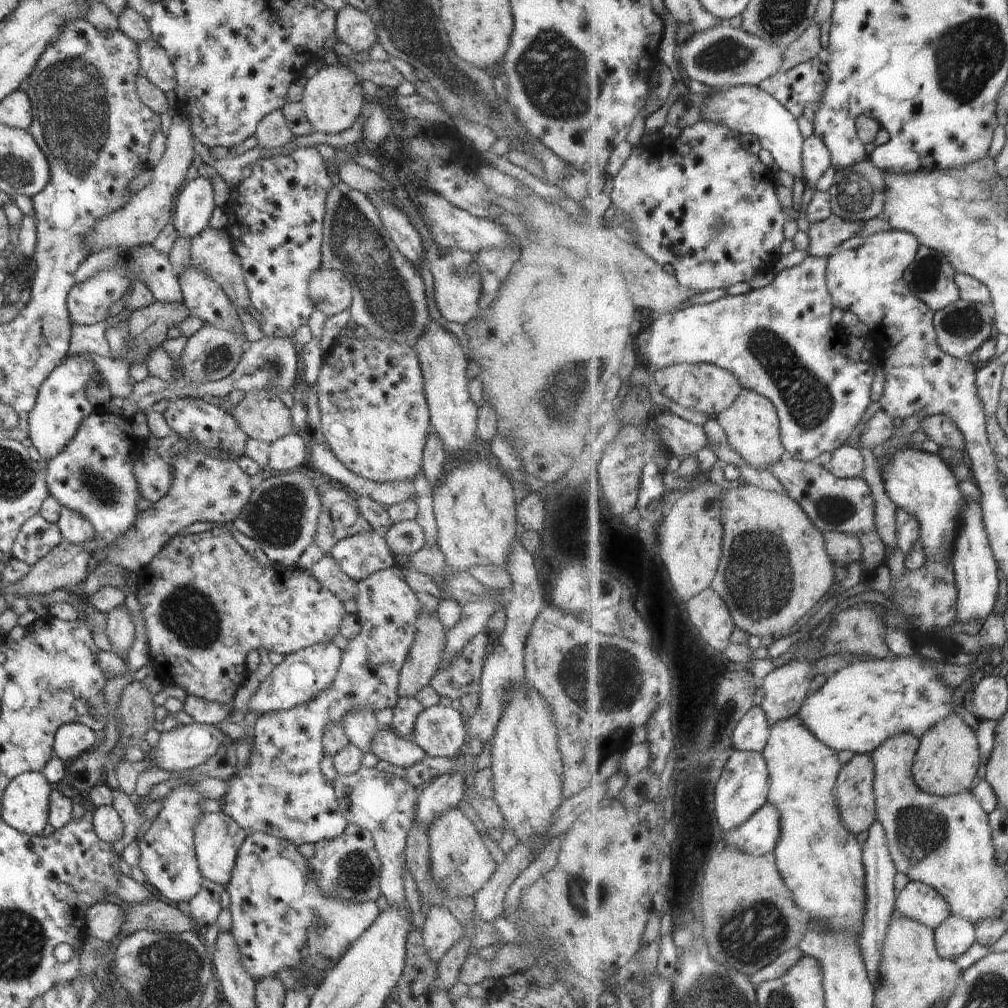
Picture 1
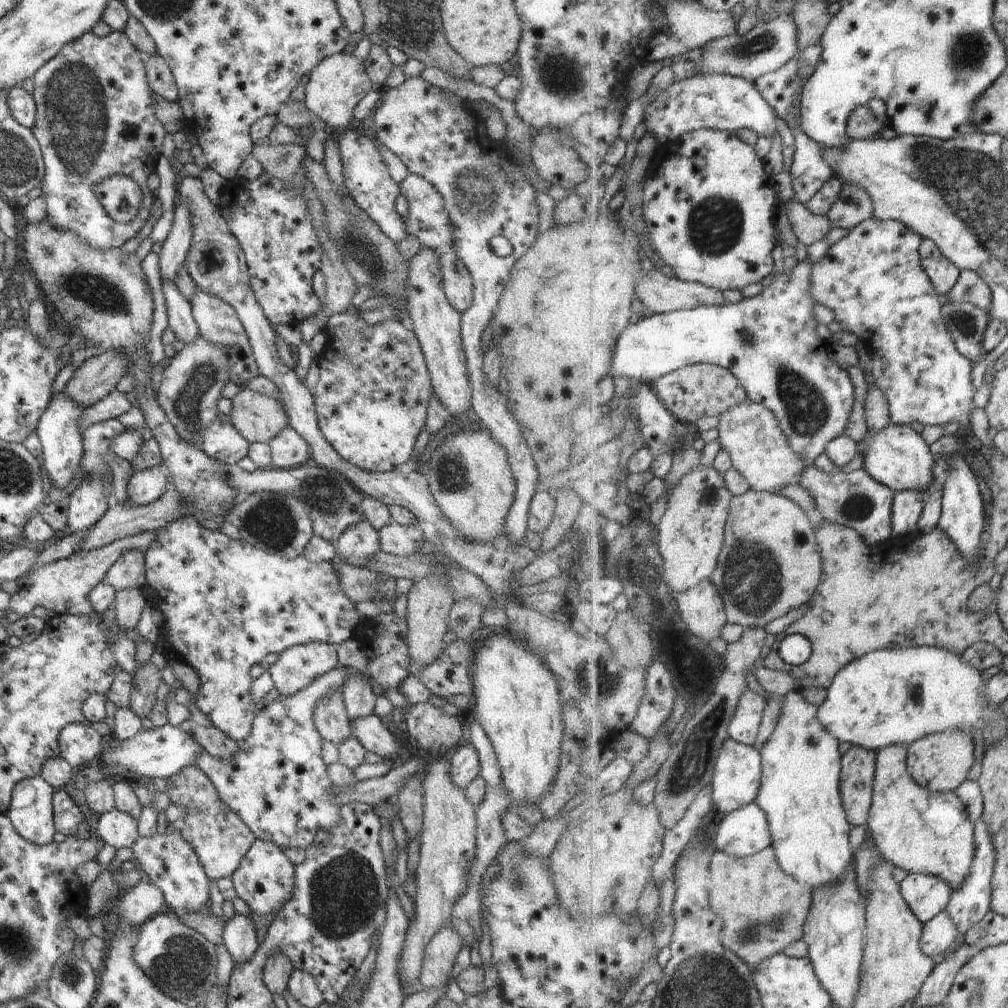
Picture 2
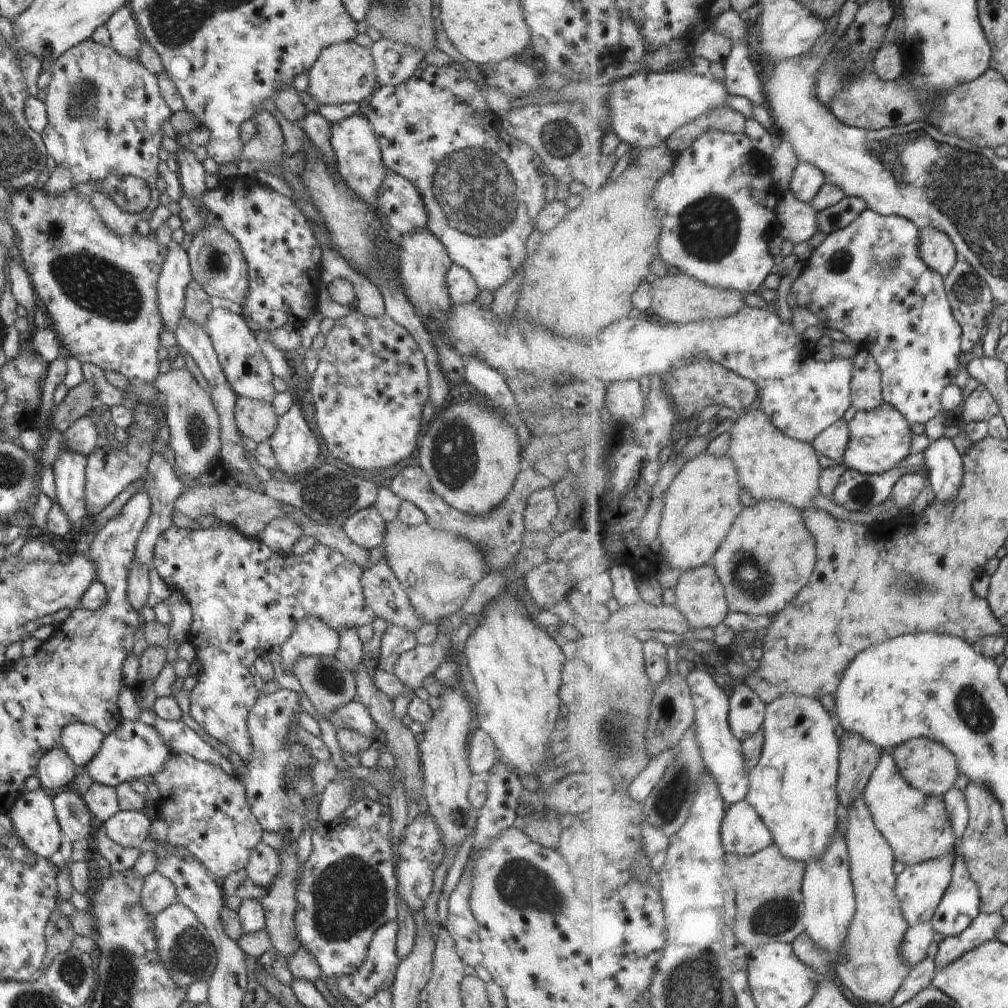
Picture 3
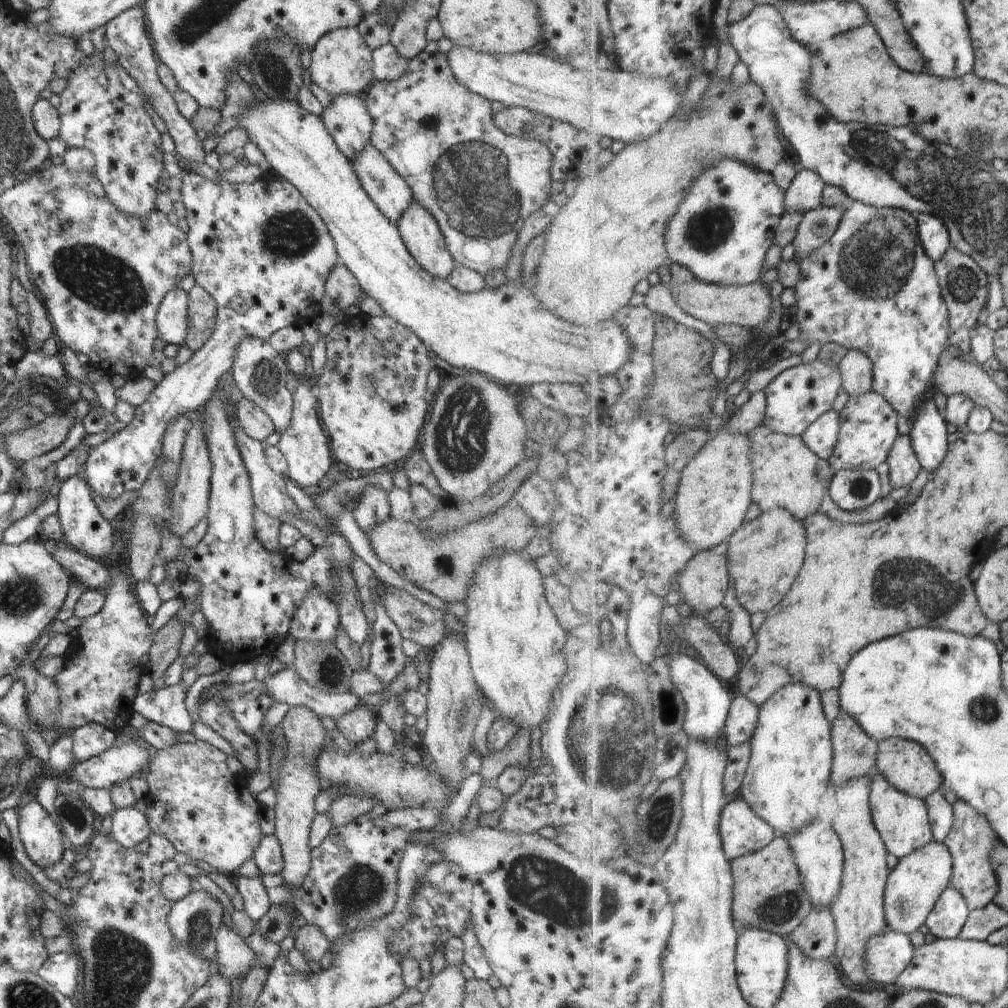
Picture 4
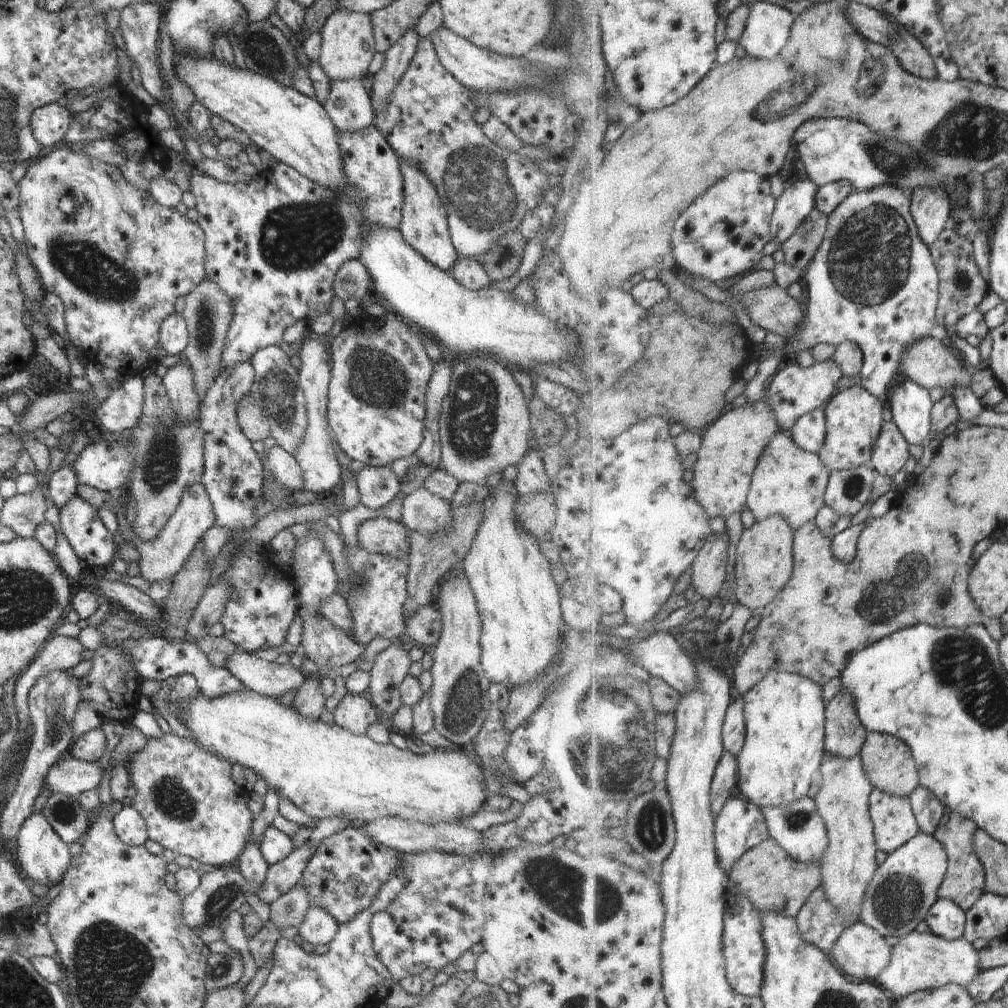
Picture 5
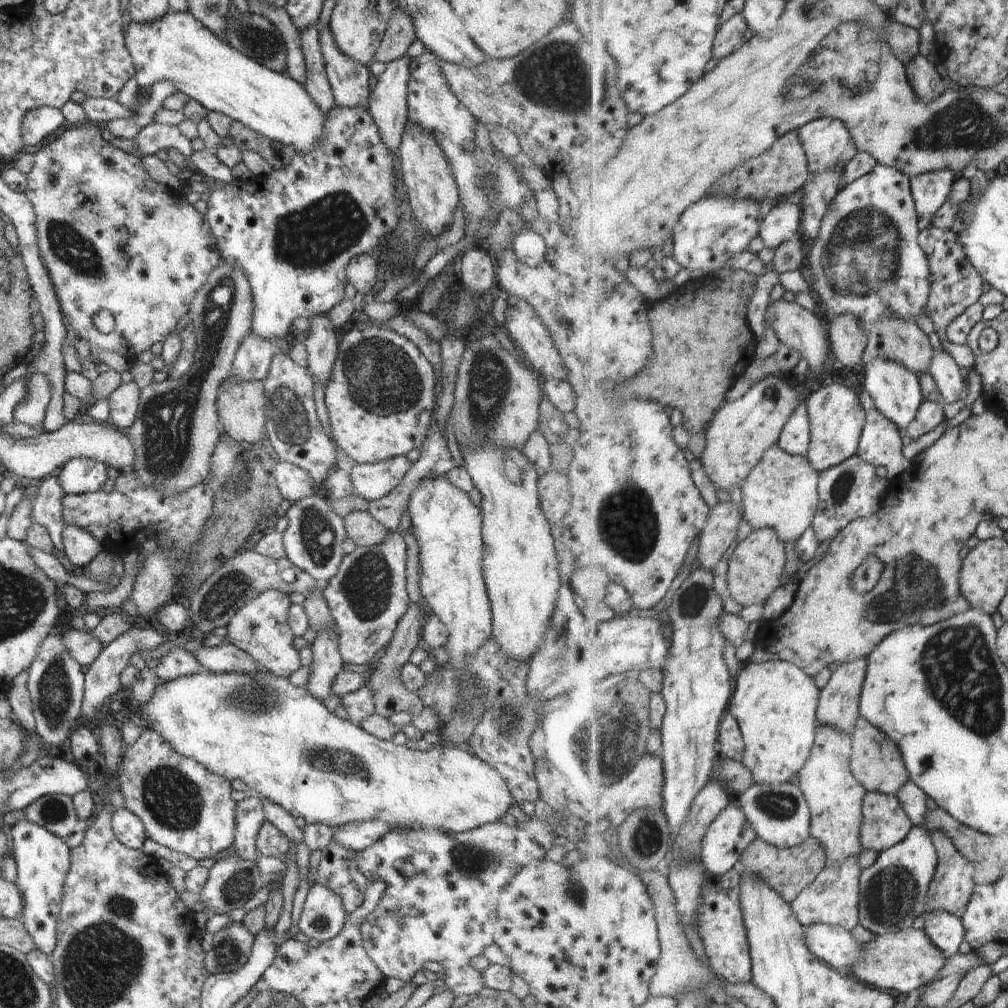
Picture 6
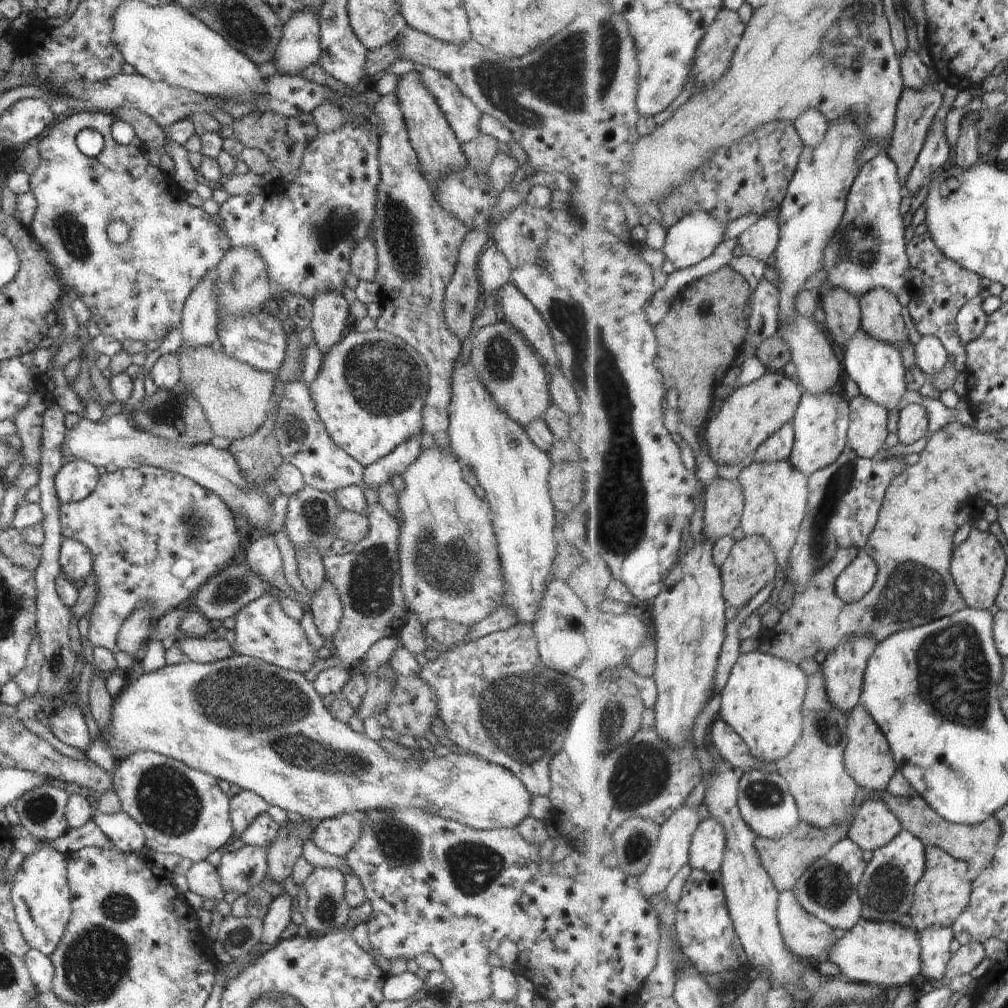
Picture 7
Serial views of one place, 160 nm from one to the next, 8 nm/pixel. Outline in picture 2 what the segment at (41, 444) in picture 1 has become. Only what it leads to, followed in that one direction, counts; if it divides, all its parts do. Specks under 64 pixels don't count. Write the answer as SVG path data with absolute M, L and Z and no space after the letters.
M60 393L54 399L51 399L35 430L43 448L43 467L49 474L51 484L58 486L58 488L66 488L81 468L83 438L80 434L78 420L80 420L83 410L73 400Z

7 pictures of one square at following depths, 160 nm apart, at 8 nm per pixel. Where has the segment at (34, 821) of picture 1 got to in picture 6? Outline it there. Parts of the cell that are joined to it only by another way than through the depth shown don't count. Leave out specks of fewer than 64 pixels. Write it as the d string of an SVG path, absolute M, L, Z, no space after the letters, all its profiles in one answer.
M26 819L8 820L5 827L11 850L14 850L10 855L17 864L15 885L23 898L20 922L34 941L35 948L51 956L57 941L57 916L71 865L71 850L59 836Z

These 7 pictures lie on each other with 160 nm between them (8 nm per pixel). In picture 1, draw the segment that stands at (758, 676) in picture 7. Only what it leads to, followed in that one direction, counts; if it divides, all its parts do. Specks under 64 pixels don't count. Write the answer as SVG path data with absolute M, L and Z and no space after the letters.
M800 714L790 717L789 719L782 720L777 725L771 727L771 737L768 746L765 750L765 757L769 761L771 772L771 789L769 794L769 802L777 805L780 809L782 817L782 836L775 853L777 856L778 868L782 868L781 873L785 877L785 881L789 887L794 891L797 903L806 909L814 919L822 921L827 924L827 927L838 929L839 931L846 931L851 935L858 935L861 938L863 932L863 924L865 921L866 907L867 907L867 888L866 888L866 865L865 865L865 851L857 836L846 826L845 820L842 816L841 804L837 797L837 788L839 776L841 775L844 765L840 762L840 754L838 750L820 740L803 721Z

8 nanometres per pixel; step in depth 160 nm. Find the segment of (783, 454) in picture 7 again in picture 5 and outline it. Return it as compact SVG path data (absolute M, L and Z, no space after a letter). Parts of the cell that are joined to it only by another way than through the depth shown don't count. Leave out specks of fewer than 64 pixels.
M822 404L817 410L802 416L790 434L802 449L820 454L829 434L827 406Z

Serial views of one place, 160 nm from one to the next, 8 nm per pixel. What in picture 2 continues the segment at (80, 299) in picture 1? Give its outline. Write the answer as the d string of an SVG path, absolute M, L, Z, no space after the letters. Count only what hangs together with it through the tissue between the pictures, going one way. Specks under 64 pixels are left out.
M162 281L162 292L166 300L170 330L174 332L177 340L182 340L186 347L191 347L200 334L190 303L182 296L174 282Z

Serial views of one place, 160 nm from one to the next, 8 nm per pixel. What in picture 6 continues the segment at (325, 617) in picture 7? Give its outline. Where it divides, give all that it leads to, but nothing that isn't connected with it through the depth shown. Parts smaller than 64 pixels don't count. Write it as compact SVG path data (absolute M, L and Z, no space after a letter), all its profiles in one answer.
M328 625L322 627L311 644L313 661L309 682L306 688L315 699L327 699L332 694L331 684L337 674L342 671L343 660L337 647L337 632Z

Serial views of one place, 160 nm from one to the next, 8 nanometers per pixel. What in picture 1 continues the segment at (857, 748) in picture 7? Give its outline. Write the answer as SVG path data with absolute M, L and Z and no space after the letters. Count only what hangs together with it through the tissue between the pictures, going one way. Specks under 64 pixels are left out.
M954 713L921 738L913 771L918 786L926 793L945 797L970 791L982 764L979 734L966 724L962 715Z

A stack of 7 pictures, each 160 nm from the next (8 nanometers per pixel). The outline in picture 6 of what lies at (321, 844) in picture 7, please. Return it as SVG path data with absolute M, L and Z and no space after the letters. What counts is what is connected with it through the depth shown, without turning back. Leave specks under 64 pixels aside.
M378 819L351 822L335 827L330 840L341 844L342 848L356 852L368 848L393 828L387 822Z

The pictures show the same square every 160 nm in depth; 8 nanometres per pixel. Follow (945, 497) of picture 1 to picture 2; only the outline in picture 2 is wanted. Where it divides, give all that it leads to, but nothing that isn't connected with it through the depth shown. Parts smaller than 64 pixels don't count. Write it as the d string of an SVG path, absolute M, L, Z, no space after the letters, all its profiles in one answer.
M892 420L881 431L868 430L865 439L860 442L860 450L864 457L863 468L876 480L893 488L896 494L910 489L922 489L930 495L929 486L932 481L936 481L933 478L933 468L937 459L922 434L916 432L911 425Z

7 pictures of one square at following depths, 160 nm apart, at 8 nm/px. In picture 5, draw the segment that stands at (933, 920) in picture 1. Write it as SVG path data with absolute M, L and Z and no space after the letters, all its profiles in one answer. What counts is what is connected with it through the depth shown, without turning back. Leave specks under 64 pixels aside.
M922 831L896 852L889 854L880 865L879 872L870 884L863 905L863 922L882 937L906 937L927 921L939 892L949 875L950 859L945 844L936 835Z

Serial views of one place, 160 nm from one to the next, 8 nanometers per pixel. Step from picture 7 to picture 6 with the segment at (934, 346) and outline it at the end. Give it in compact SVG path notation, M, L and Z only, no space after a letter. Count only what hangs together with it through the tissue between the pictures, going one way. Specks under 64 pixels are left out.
M943 346L933 352L929 372L945 402L960 400L966 386L965 371Z

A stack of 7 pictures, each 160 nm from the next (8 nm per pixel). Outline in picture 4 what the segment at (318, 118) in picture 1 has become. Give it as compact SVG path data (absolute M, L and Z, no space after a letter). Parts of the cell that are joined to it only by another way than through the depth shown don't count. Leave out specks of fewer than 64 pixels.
M357 27L334 29L332 32L327 32L316 42L311 52L309 69L312 82L315 82L333 98L344 93L363 96L364 88L370 87L374 81L372 51Z

